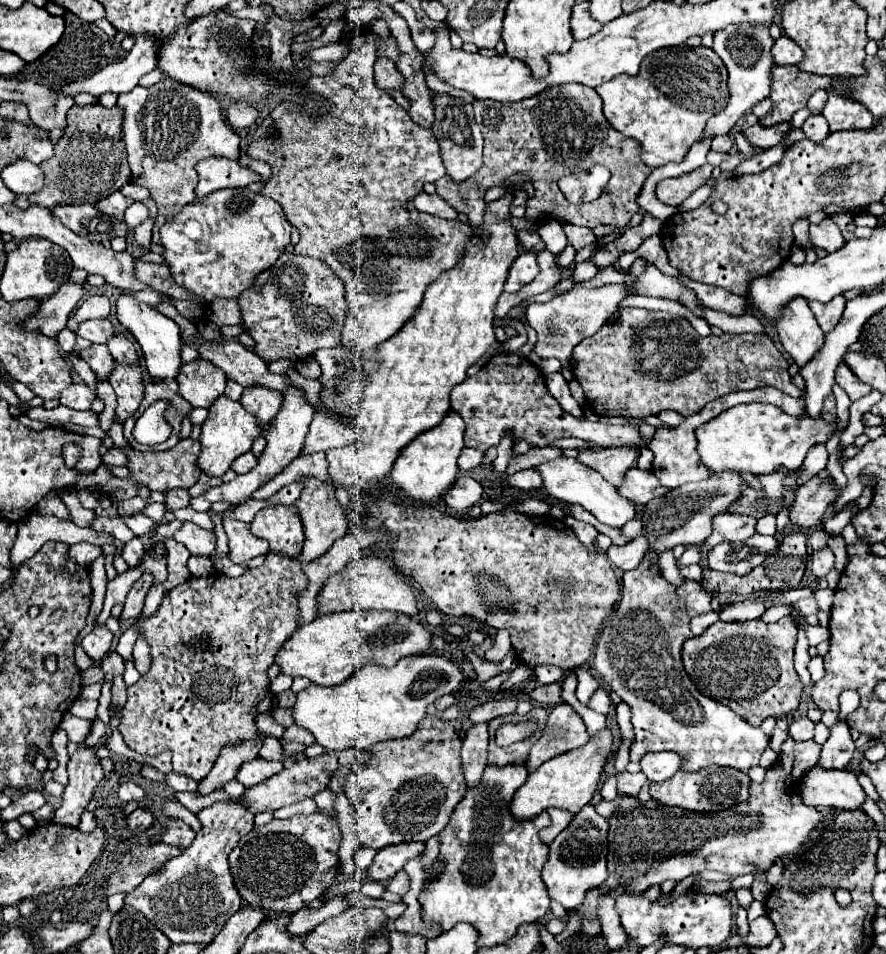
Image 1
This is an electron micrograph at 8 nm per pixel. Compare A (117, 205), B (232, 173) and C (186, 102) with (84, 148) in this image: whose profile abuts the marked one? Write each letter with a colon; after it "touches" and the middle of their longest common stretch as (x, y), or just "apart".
A: touches (107, 196)
B: apart
C: touches (123, 140)

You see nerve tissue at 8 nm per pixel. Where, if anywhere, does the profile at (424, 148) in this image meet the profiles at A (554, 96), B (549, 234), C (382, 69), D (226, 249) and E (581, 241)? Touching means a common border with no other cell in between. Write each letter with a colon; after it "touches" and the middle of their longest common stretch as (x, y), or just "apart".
A: touches (439, 178)
B: apart
C: touches (374, 76)
D: touches (279, 204)
E: apart

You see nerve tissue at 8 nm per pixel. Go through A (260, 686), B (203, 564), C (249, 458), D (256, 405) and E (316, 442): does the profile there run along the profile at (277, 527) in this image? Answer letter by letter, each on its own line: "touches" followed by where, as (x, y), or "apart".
A: touches (284, 554)
B: apart
C: apart
D: apart
E: apart

